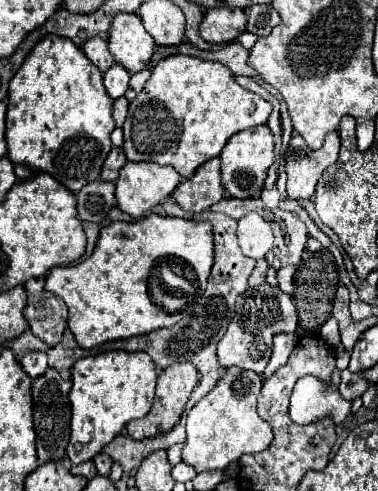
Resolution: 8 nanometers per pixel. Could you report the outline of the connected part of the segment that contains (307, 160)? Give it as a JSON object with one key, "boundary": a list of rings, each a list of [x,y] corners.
{"boundary":[[[337,131],[325,137],[321,149],[313,151],[295,135],[285,153],[285,171],[287,171],[287,195],[291,199],[313,199],[315,185],[321,173],[337,161],[339,155],[339,135]]]}

